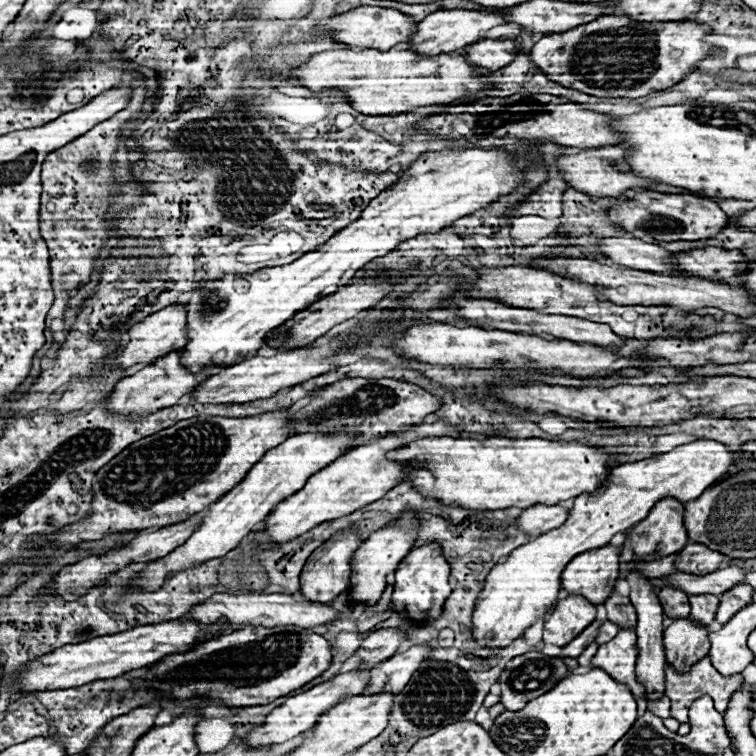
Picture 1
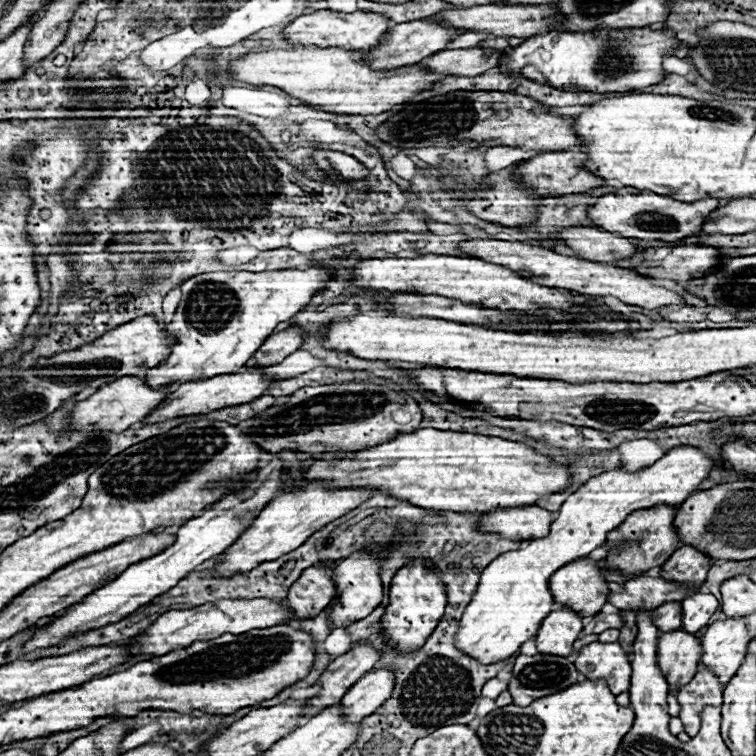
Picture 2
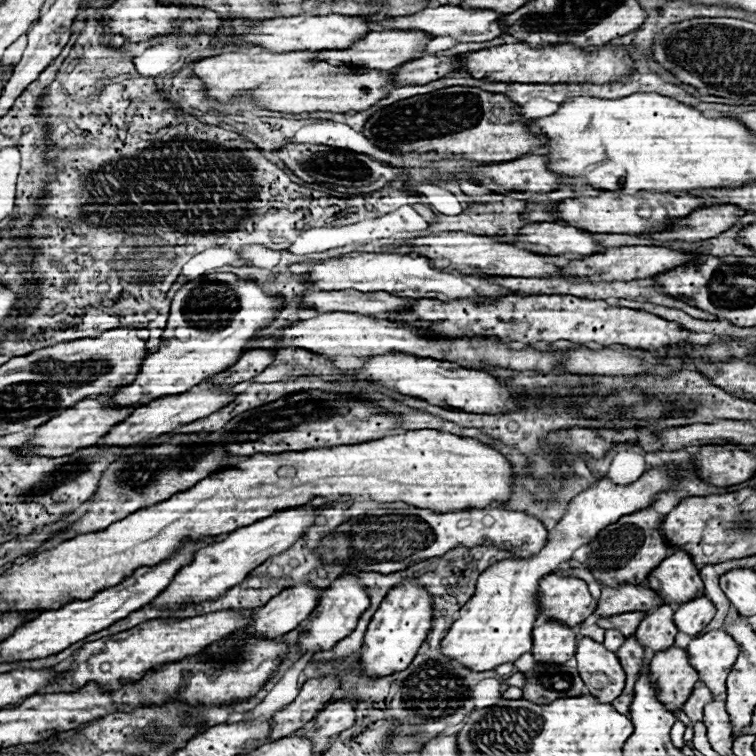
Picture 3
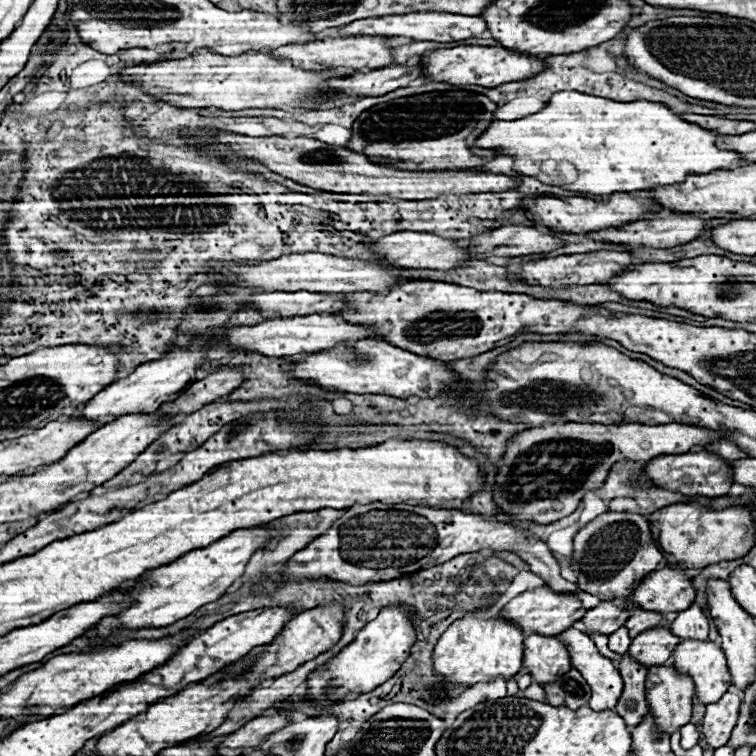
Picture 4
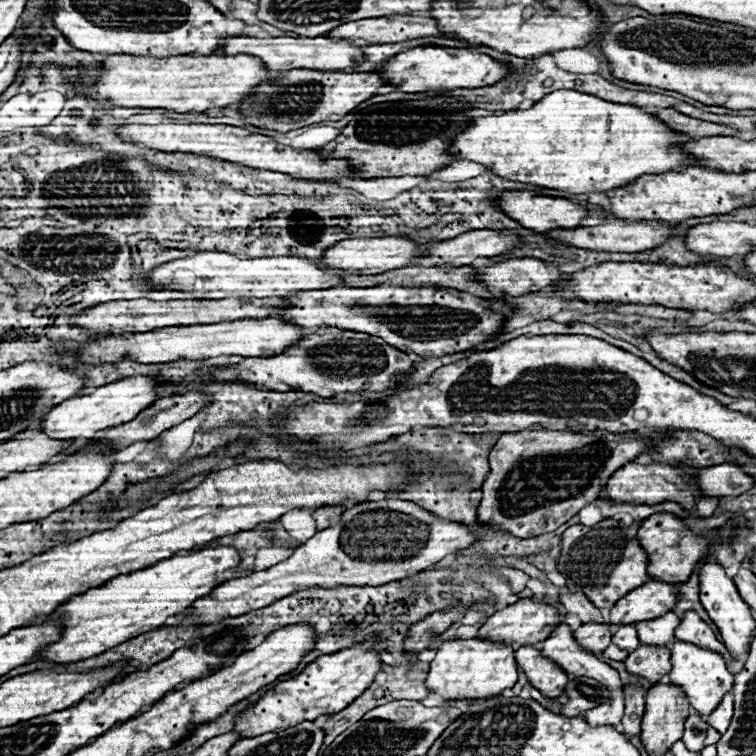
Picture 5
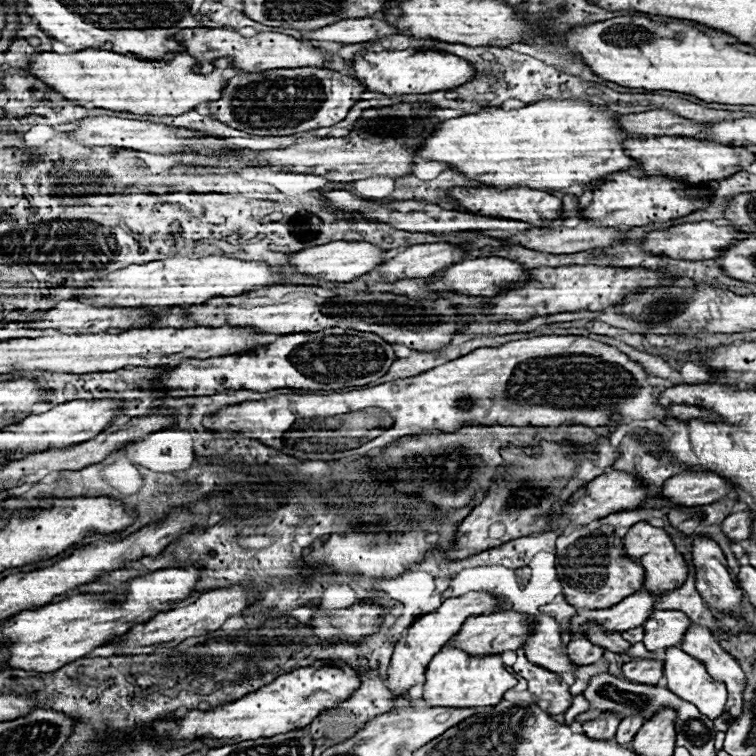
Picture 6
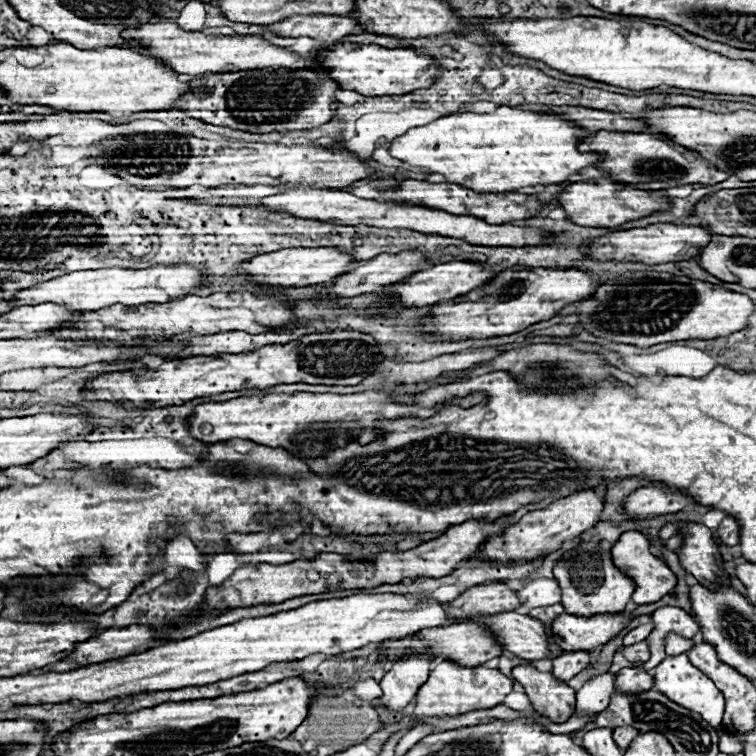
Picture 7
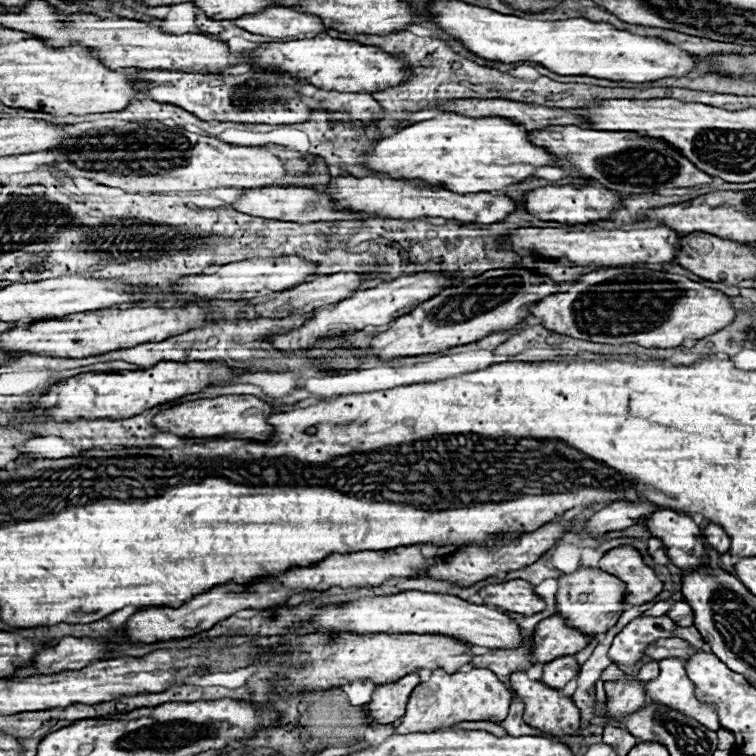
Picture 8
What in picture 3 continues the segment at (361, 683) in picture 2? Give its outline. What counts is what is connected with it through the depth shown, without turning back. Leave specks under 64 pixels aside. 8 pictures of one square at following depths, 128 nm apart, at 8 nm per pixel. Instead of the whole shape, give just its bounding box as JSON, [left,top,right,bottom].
[294,696,362,752]

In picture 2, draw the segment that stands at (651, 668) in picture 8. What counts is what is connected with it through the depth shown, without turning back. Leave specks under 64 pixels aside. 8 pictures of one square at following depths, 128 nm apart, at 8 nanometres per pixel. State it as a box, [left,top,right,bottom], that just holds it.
[582,612,622,636]

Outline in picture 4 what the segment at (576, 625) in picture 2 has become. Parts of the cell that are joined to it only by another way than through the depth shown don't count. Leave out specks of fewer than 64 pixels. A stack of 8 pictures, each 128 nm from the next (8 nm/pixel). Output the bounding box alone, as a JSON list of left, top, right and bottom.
[524,634,570,682]

